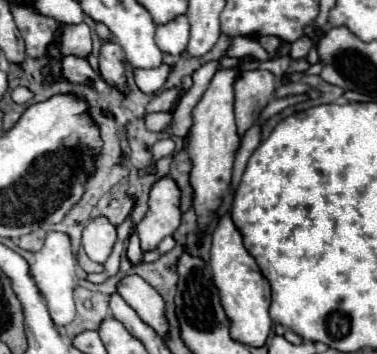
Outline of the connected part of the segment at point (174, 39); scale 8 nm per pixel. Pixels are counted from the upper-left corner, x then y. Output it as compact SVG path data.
M178 16L178 18L170 20L168 24L162 24L156 28L156 44L162 52L172 54L172 56L180 56L186 50L188 32L190 32L188 18Z

